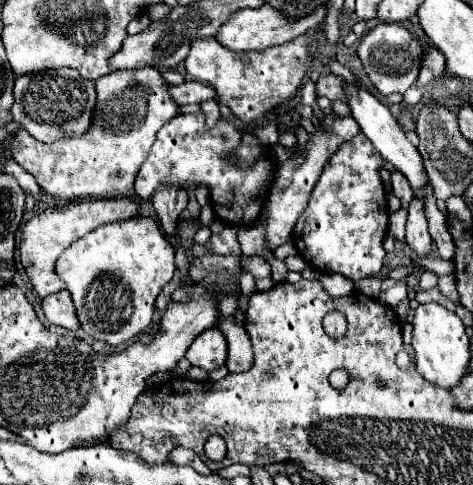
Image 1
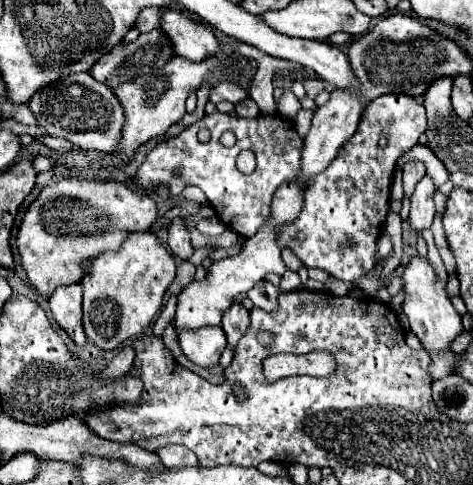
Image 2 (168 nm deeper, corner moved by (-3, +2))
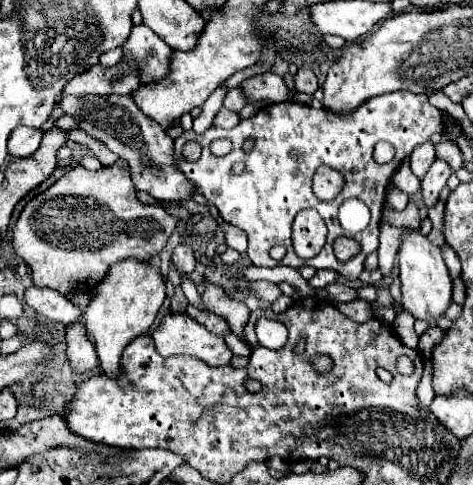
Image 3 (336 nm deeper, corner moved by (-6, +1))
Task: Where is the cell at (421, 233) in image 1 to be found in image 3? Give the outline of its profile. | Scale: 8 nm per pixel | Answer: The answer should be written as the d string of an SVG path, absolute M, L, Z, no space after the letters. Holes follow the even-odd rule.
M436 159L432 163L432 167L428 169L428 173L422 179L422 195L424 195L424 203L428 207L432 207L438 201L438 195L446 187L446 181L450 175L452 175L452 169L446 161Z

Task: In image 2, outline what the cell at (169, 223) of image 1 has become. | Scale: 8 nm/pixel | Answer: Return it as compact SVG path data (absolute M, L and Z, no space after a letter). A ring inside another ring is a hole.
M173 218L169 222L169 228L167 228L167 244L169 244L169 250L179 256L181 260L187 260L191 254L193 254L193 246L191 246L191 236L189 236L189 228L185 226L183 222L185 218Z

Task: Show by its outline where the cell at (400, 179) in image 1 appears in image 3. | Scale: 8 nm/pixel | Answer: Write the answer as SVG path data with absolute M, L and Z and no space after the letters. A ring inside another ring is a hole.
M422 143L418 145L412 155L410 155L410 167L412 167L412 173L422 179L426 175L426 171L430 169L430 165L434 163L436 159L436 153L434 153L434 145L432 143Z

